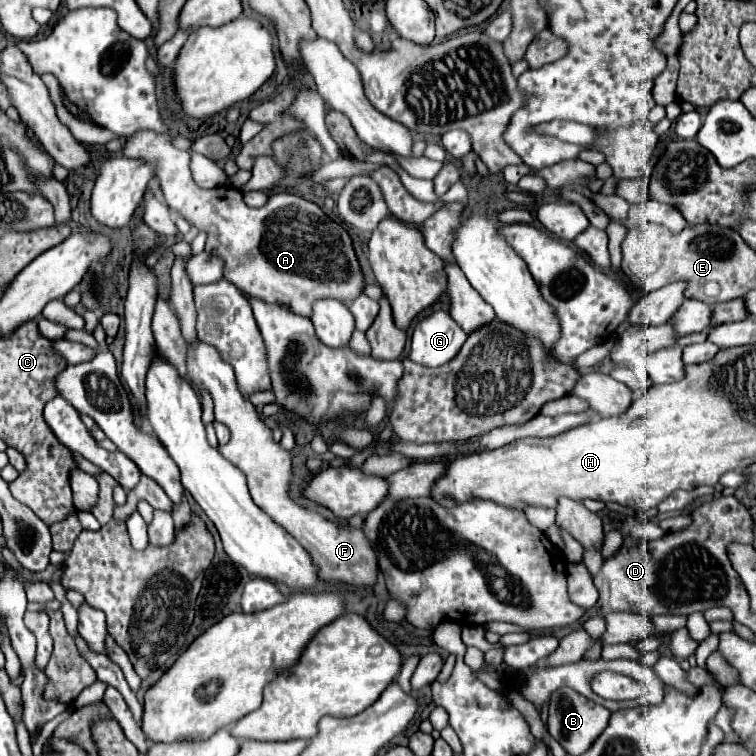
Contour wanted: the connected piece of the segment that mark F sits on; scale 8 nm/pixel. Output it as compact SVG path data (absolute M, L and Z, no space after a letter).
M206 343L188 347L188 379L196 389L206 387L210 391L214 399L216 421L224 423L232 433L230 441L224 447L218 447L218 451L246 475L252 501L276 523L280 523L306 551L310 551L314 563L320 567L320 579L372 587L378 579L378 559L366 535L346 523L330 523L318 513L308 511L290 499L288 485L292 479L292 455L272 439L272 429L260 421L254 405L242 397L236 387L232 367L222 361L214 347Z

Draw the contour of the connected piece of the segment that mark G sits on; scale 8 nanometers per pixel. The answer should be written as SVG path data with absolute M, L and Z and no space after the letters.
M436 311L416 325L408 357L424 367L446 365L460 353L466 337L448 313Z

